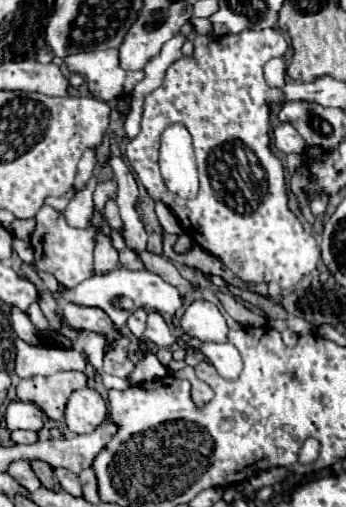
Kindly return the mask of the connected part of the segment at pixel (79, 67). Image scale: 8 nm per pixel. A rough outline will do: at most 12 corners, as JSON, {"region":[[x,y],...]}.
{"region":[[85,51],[63,59],[85,77],[93,97],[115,101],[145,77],[125,71],[119,51]]}

